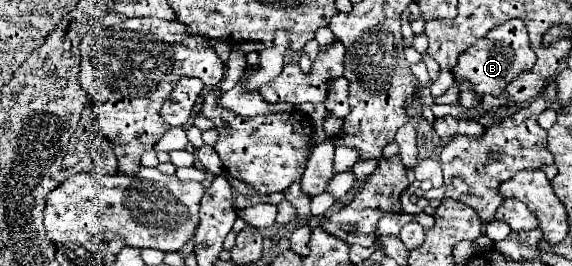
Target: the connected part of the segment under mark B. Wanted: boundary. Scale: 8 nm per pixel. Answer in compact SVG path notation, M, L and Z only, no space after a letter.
M521 19L507 21L499 27L493 27L485 37L481 37L473 47L469 47L467 53L459 55L459 63L453 69L455 77L467 79L473 83L477 95L501 95L505 87L521 73L531 69L535 63L535 53L531 49L527 27Z

